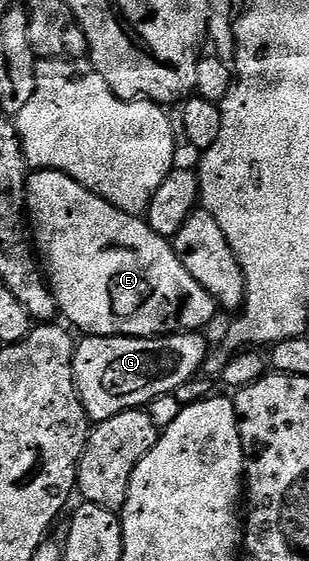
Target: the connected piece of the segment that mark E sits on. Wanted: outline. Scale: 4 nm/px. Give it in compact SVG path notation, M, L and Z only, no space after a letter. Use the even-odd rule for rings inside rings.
M47 168L31 171L26 177L26 211L36 252L44 265L48 283L54 290L59 313L63 317L66 315L76 327L83 328L83 333L92 336L169 336L176 332L198 332L205 324L212 323L214 315L220 312L218 301L214 300L208 290L204 290L204 286L200 286L200 282L196 282L196 278L192 278L192 274L188 274L184 262L180 262L180 258L174 253L173 243L167 237L151 230L141 215L133 216L112 206L92 190L80 186L80 182L76 182L68 174L53 172Z

